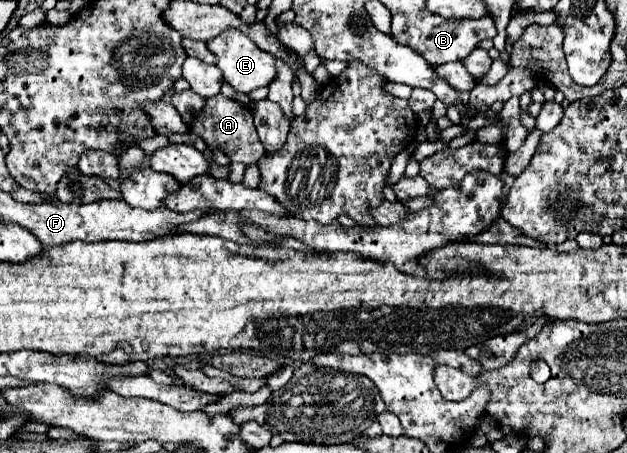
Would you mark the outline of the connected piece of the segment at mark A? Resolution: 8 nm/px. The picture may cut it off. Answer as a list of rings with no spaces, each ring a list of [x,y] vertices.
[[[221,93],[207,99],[203,113],[193,121],[191,131],[195,135],[199,135],[209,145],[209,149],[221,149],[223,153],[227,153],[231,161],[241,161],[245,165],[253,165],[265,153],[265,149],[257,137],[255,125],[253,125],[253,113],[245,105],[231,101],[231,99],[223,97]]]

